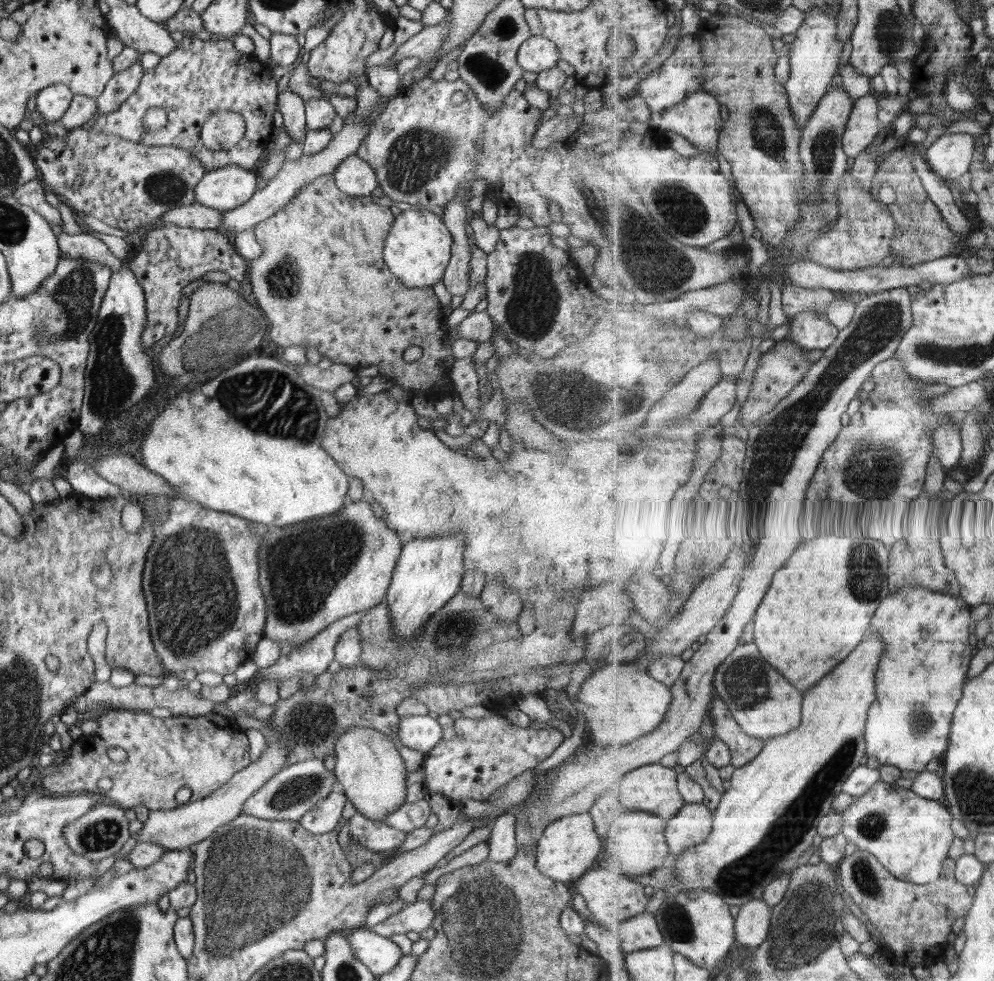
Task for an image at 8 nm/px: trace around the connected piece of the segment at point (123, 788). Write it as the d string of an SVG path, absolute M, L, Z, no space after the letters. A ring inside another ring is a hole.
M112 708L97 715L100 729L91 735L84 735L74 741L74 745L67 749L67 759L52 772L42 778L44 789L50 794L72 796L78 793L96 794L105 803L112 803L118 808L130 810L138 805L148 810L171 810L179 807L176 793L181 788L192 790L190 802L197 802L216 792L228 783L236 771L243 770L250 765L250 743L244 728L235 720L207 709L198 717L172 716L167 718L154 717L150 711L126 710ZM110 746L120 746L128 755L127 761L118 763L112 761L106 753ZM102 778L110 778L112 789L108 793L98 788Z

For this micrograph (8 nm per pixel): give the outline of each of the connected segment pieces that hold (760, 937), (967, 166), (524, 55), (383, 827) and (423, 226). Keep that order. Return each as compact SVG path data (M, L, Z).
M766 898L748 902L737 918L737 932L740 942L748 947L763 946L770 938L774 908Z
M949 133L929 148L927 161L949 181L958 181L971 172L978 148L977 135Z
M530 35L517 52L517 61L525 72L542 72L556 67L561 59L558 47L544 36Z
M358 813L349 820L349 823L350 837L354 839L354 843L376 853L395 851L398 846L402 846L402 842L408 836L400 830L387 826L386 823L372 822Z
M407 209L394 217L383 248L387 267L401 281L401 285L416 289L434 287L443 280L444 271L451 259L453 238L438 210Z

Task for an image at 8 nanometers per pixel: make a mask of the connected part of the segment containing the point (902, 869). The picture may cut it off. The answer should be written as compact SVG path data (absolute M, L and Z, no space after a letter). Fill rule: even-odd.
M882 781L856 798L844 812L844 833L858 849L876 854L897 877L915 883L936 882L943 876L950 848L959 836L949 806L920 796L912 788Z

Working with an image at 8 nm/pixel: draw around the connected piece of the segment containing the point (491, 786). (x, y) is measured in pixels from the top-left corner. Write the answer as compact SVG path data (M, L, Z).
M493 713L481 719L467 717L454 721L456 735L440 741L426 754L423 762L424 782L428 792L439 793L452 804L460 806L467 800L486 801L514 777L534 769L546 760L565 739L551 726L546 729L518 727L505 715Z

